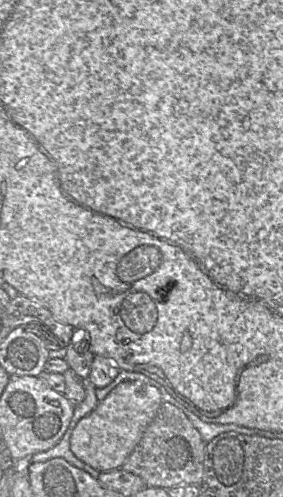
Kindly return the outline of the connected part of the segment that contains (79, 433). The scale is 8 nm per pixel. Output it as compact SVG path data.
M123 381L118 384L96 408L83 417L70 438L73 454L95 470L107 472L121 469L140 442L146 428L162 403L159 390L140 381Z

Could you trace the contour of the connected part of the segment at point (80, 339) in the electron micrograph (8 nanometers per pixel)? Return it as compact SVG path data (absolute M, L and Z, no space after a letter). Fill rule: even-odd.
M81 327L74 328L65 357L69 368L81 379L88 379L94 356L90 350L89 332Z

